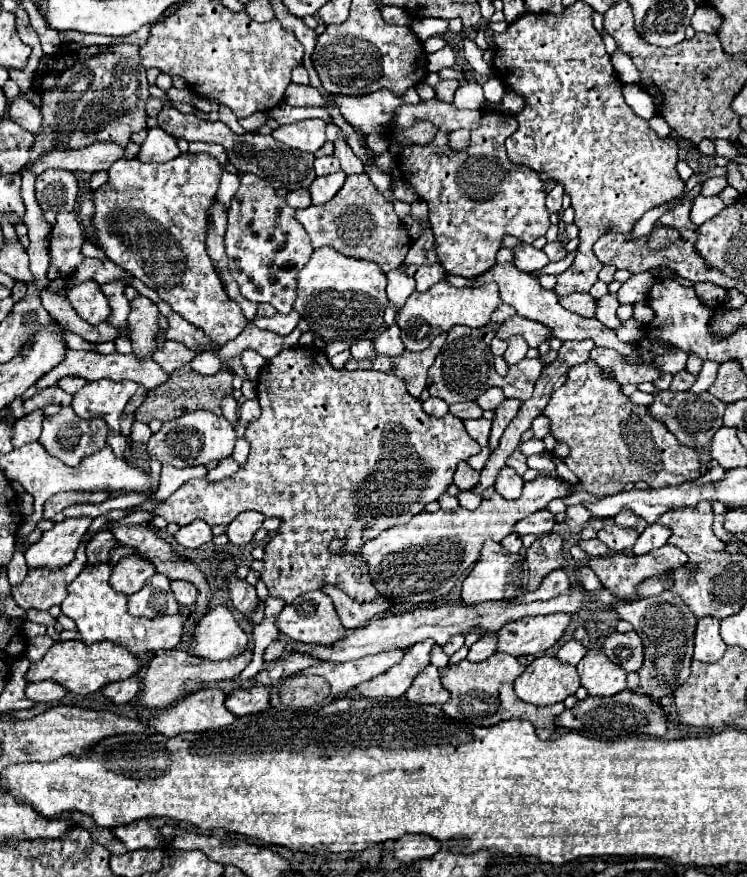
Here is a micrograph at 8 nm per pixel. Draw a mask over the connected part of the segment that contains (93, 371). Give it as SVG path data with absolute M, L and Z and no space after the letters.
M70 349L70 351L66 353L66 359L64 359L60 365L56 365L50 373L46 373L34 387L30 387L30 389L22 395L22 399L26 401L26 399L30 399L34 393L38 393L38 391L42 391L42 389L46 389L46 387L56 385L58 379L62 379L62 377L66 377L66 375L84 377L86 381L98 381L98 379L104 379L104 377L106 377L106 379L112 379L112 381L130 379L130 381L134 381L134 383L144 385L148 391L168 381L168 373L166 373L152 357L138 359L138 357L132 355L132 353L130 353L130 355L120 355L120 353L102 355L102 353L96 353L96 351L72 351L72 349Z

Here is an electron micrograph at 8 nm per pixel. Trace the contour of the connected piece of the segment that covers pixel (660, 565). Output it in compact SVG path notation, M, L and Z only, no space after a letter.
M664 545L656 551L650 551L646 555L626 555L626 553L612 553L612 555L602 555L602 557L592 557L588 559L588 565L592 567L592 571L598 575L598 579L602 581L602 585L606 589L610 589L614 595L622 597L622 599L632 599L636 595L636 589L640 587L640 583L644 579L648 579L650 575L662 573L666 569L676 569L680 565L686 563L686 555L674 547L674 545Z

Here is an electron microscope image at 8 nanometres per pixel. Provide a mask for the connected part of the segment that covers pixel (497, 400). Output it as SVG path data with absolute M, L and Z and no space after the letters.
M492 387L492 389L488 389L486 393L482 393L478 399L476 399L476 403L486 411L486 409L496 409L502 401L504 401L506 397L504 397L504 391L502 389L498 389L498 387Z

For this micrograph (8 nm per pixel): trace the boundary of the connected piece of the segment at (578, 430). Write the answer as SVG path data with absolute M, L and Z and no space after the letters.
M594 361L568 371L564 387L552 393L544 415L550 419L550 433L570 447L568 469L596 497L616 495L626 483L636 481L646 481L650 487L668 487L700 477L698 451L680 445L662 423L648 415L644 405L630 403L616 379L602 375Z

